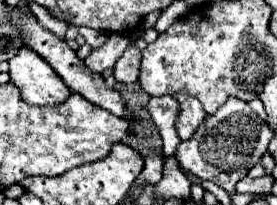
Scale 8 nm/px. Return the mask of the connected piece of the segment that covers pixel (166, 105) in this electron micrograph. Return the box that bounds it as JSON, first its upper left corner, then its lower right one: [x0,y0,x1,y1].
[147,96,179,160]

